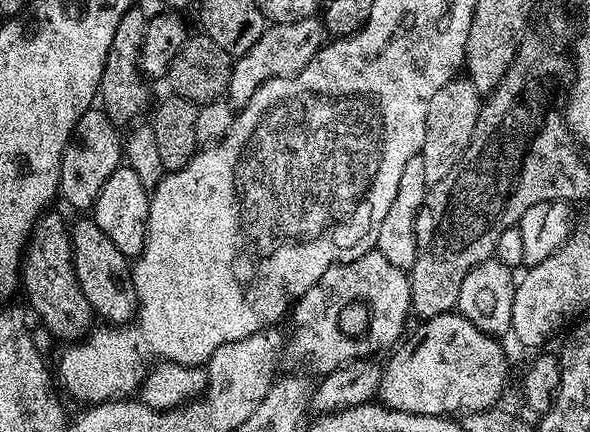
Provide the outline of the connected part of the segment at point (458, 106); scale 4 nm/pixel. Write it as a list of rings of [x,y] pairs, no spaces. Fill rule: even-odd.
[[[455,78],[448,81],[428,102],[428,118],[424,130],[424,146],[421,158],[424,162],[424,178],[427,185],[435,184],[444,179],[452,166],[460,162],[468,142],[472,142],[472,130],[476,130],[476,118],[482,108],[483,97],[476,86],[468,78]]]

